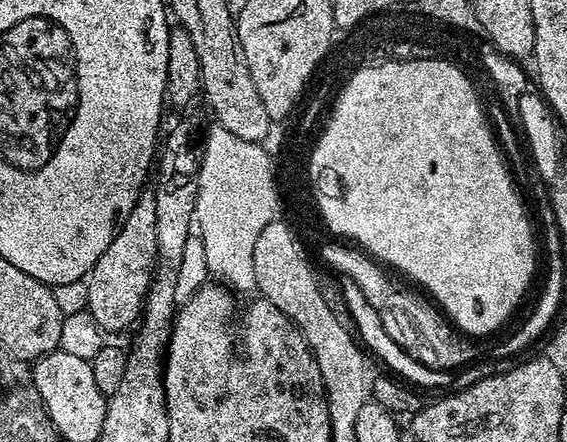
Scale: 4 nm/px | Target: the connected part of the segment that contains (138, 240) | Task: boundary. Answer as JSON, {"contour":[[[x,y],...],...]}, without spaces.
{"contour":[[[143,193],[139,195],[132,213],[128,213],[124,225],[120,225],[116,237],[112,237],[112,245],[108,245],[104,253],[100,253],[100,261],[96,261],[86,279],[86,310],[90,312],[99,331],[129,332],[142,318],[142,302],[146,299],[150,282],[154,280],[154,264],[157,258],[156,201],[153,194]]]}

